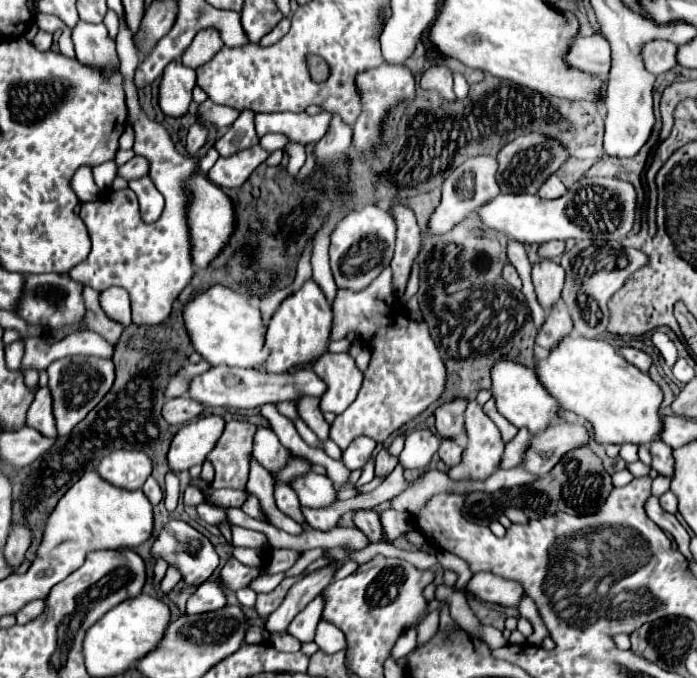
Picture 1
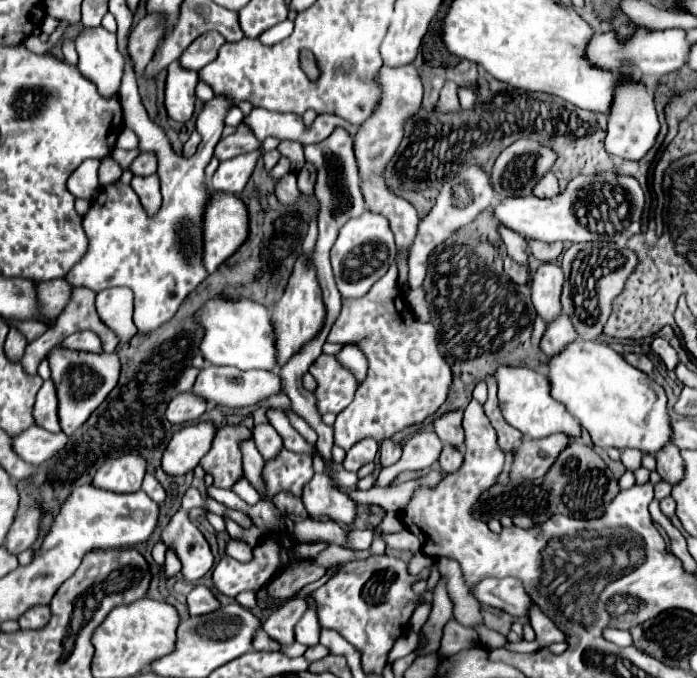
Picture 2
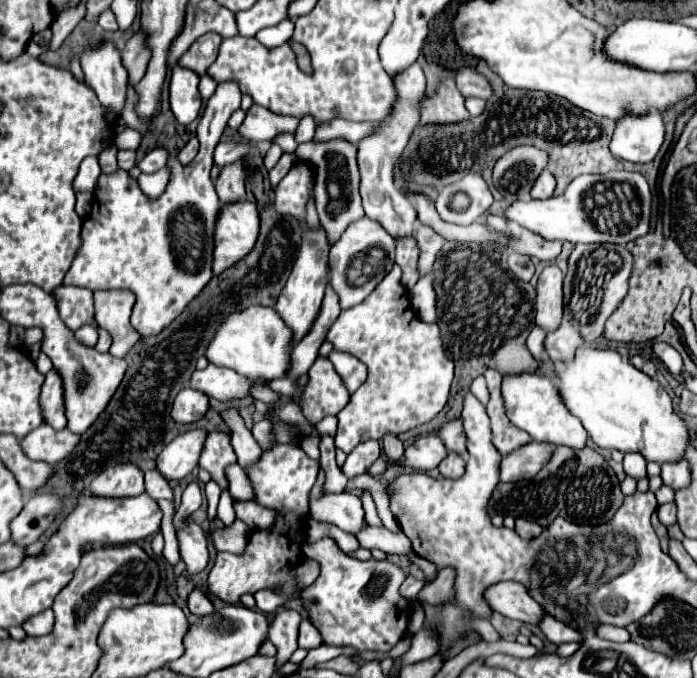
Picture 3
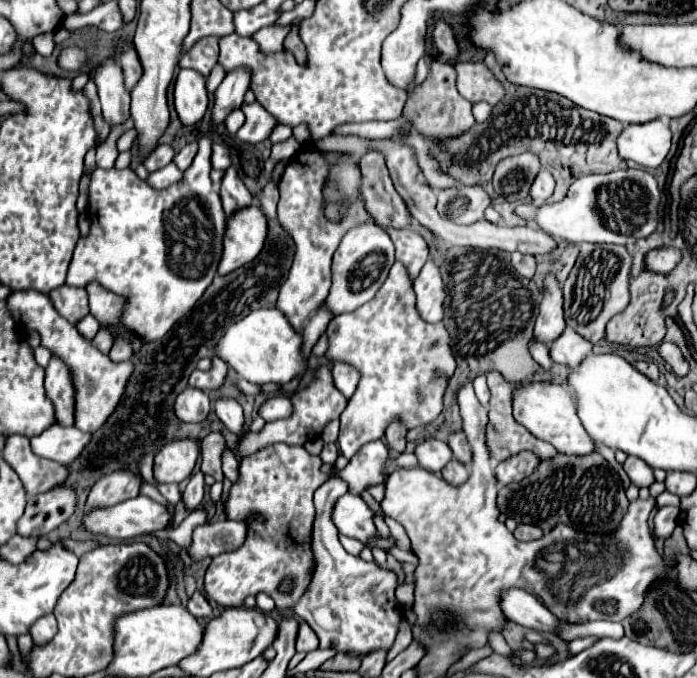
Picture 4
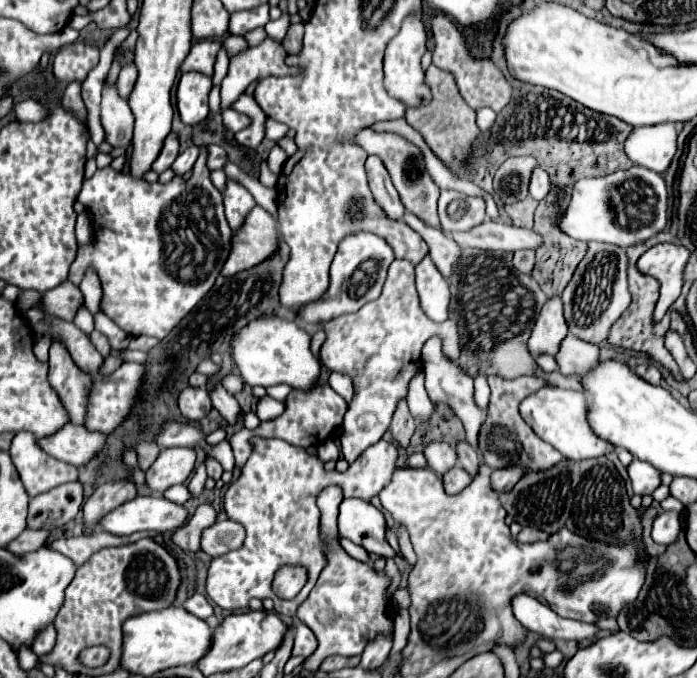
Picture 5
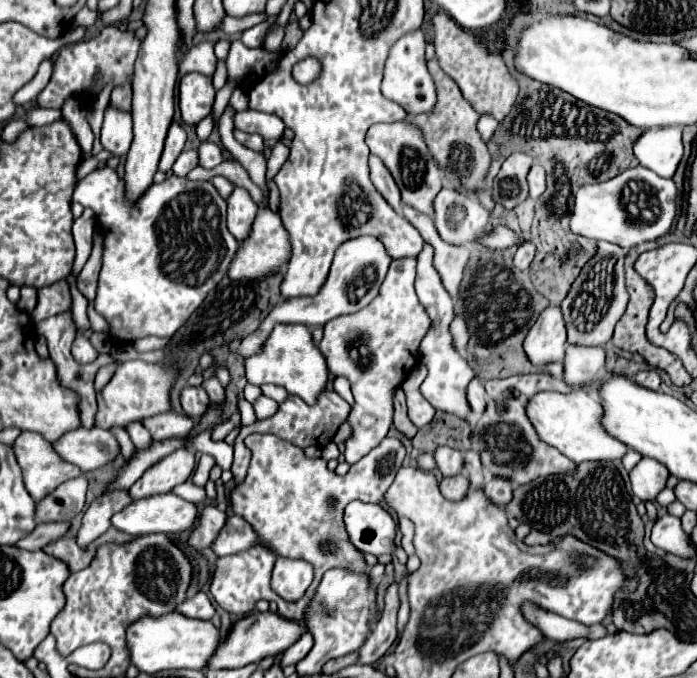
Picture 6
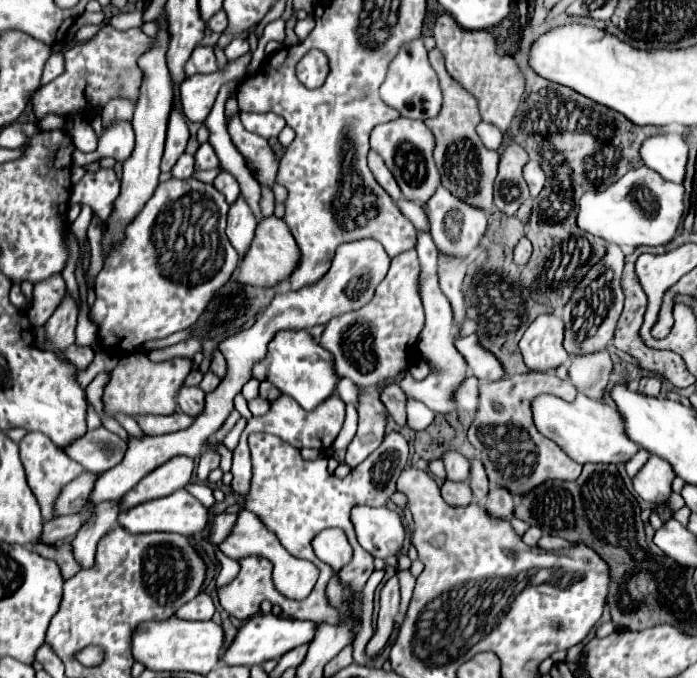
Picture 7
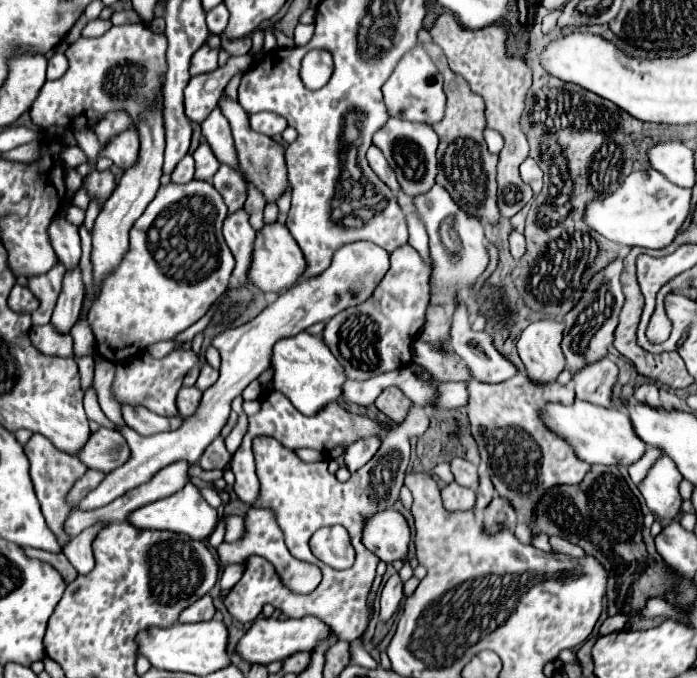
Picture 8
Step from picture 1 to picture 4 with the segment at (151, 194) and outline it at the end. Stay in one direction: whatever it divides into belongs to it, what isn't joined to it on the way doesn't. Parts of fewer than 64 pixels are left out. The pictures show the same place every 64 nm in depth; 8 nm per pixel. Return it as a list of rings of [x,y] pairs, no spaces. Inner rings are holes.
[[[170,162],[170,164],[164,166],[162,170],[152,172],[152,174],[146,178],[146,184],[148,184],[150,188],[154,188],[154,190],[164,190],[164,188],[172,186],[172,182],[178,180],[178,178],[182,178],[182,172]]]

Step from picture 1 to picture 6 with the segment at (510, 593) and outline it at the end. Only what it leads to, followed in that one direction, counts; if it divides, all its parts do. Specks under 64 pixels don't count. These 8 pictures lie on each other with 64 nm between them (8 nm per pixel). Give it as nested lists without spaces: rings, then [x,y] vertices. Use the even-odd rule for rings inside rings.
[[[524,602],[522,604],[522,616],[528,624],[532,624],[534,628],[538,628],[546,638],[554,640],[554,642],[564,642],[564,640],[576,640],[576,638],[586,638],[586,640],[596,640],[606,636],[606,628],[602,624],[592,624],[592,626],[584,626],[576,620],[568,620],[562,618],[554,612],[548,612],[544,608],[540,608],[534,602]]]

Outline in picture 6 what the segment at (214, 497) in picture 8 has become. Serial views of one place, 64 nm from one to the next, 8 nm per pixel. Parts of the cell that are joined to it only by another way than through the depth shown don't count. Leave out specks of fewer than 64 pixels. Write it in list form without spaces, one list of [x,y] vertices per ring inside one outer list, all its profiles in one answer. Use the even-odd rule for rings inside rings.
[[[184,482],[182,486],[176,486],[176,488],[172,488],[172,492],[174,492],[176,496],[180,496],[182,500],[196,502],[196,504],[204,504],[204,500],[206,500],[206,492],[204,492],[204,488],[200,488],[200,486],[194,486],[192,482]]]

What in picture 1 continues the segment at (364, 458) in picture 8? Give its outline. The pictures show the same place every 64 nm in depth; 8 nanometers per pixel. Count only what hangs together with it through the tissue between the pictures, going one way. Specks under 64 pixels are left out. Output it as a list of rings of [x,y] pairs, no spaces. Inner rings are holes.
[[[390,268],[382,270],[382,274],[360,292],[338,288],[332,310],[334,322],[338,322],[338,326],[334,326],[334,340],[344,338],[348,332],[356,332],[360,338],[368,340],[372,360],[364,374],[358,398],[332,422],[330,438],[342,450],[358,436],[370,436],[382,444],[392,432],[400,430],[438,400],[446,382],[444,362],[426,324],[406,322],[406,310],[398,304],[390,288]]]

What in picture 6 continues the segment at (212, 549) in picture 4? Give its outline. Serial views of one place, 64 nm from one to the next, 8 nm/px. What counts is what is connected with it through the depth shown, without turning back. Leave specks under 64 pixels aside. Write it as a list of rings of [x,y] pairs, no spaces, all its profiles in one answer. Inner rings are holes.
[[[230,516],[210,548],[216,556],[228,556],[248,550],[254,542],[256,538],[254,538],[254,530],[250,530],[250,524],[246,524],[244,518],[240,516]]]

